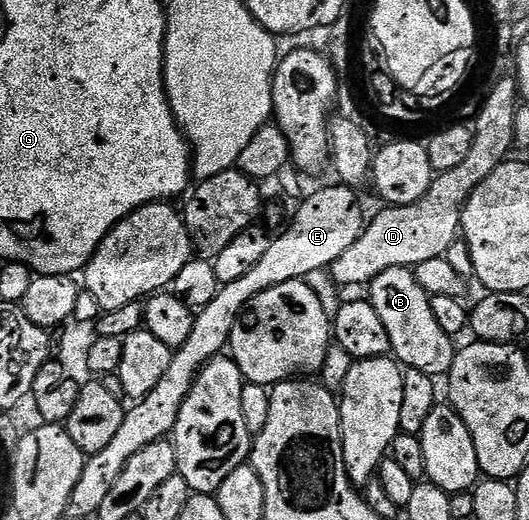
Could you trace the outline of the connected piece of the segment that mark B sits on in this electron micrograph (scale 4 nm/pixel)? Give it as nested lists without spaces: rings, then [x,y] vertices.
[[[400,266],[384,271],[368,286],[368,301],[376,308],[380,320],[384,320],[384,328],[388,328],[388,340],[393,357],[403,367],[419,370],[431,376],[449,375],[456,353],[455,339],[446,334],[436,324],[436,316],[432,316],[431,297],[420,288],[413,269]]]

